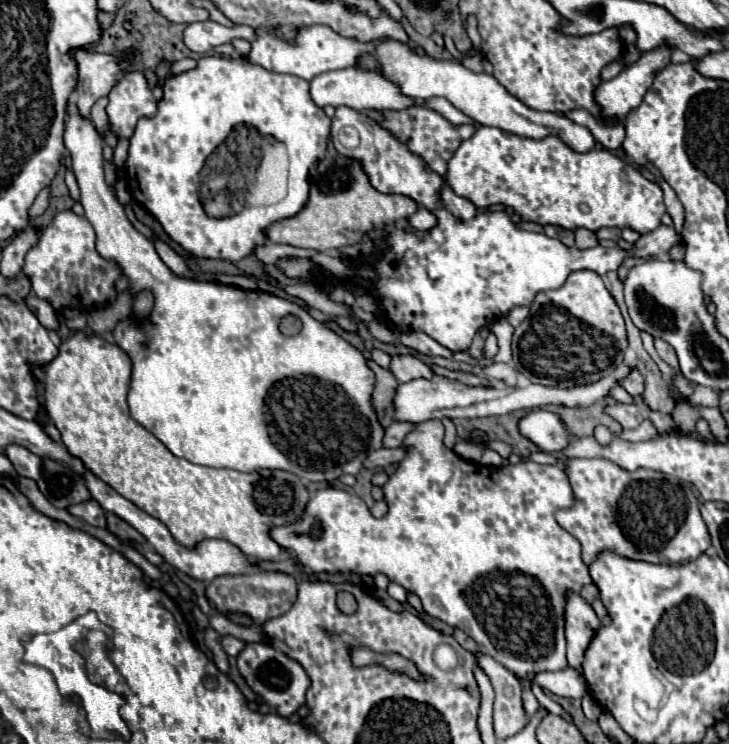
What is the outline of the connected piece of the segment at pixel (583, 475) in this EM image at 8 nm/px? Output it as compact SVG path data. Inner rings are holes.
M568 459L564 461L570 485L576 495L576 503L570 509L556 513L556 521L562 529L574 535L582 543L582 559L590 565L600 551L612 549L622 557L648 561L648 563L686 563L702 555L710 545L708 527L700 515L698 499L692 491L692 485L676 477L668 477L652 469L626 471L614 465L608 459Z

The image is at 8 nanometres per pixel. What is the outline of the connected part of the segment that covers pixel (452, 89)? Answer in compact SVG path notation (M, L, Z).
M382 41L376 45L374 53L366 53L366 55L358 57L356 67L364 69L364 71L380 73L384 79L398 85L402 95L412 97L416 101L426 101L430 97L444 97L456 109L460 109L462 113L466 113L480 125L498 127L502 131L514 133L518 137L528 137L528 139L544 139L548 135L556 135L576 153L588 153L596 147L596 141L586 127L576 125L566 115L542 113L542 111L530 109L520 99L512 97L494 79L494 75L472 73L470 69L466 69L462 63L456 63L456 61L444 61L444 59L434 59L430 55L418 55L408 43Z

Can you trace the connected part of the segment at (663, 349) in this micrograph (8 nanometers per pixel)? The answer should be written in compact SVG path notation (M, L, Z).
M654 339L654 345L656 345L656 351L660 355L660 359L664 359L670 367L678 369L678 357L676 357L676 351L662 339Z

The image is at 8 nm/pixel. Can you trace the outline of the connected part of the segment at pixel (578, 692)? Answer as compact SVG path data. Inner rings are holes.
M572 667L556 671L556 673L538 673L534 675L532 683L560 697L584 697L590 693L582 673L578 673Z

